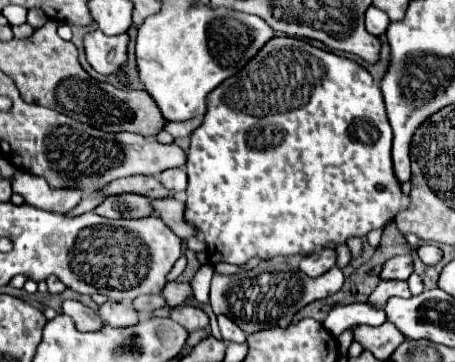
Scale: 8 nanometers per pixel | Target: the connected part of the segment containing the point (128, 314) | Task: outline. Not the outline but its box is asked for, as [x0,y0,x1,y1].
[98,300,140,328]

